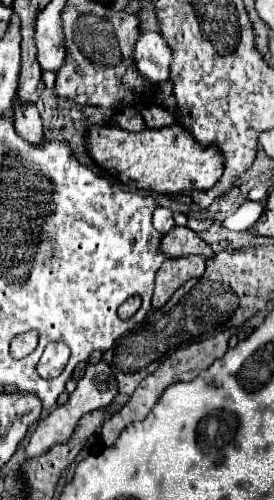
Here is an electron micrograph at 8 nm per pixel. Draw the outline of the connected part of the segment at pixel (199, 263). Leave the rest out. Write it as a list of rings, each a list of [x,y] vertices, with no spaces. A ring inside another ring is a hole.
[[[183,256],[177,260],[167,260],[155,274],[155,292],[151,300],[151,308],[159,310],[173,292],[183,286],[187,280],[201,276],[205,272],[205,258],[203,256]]]

